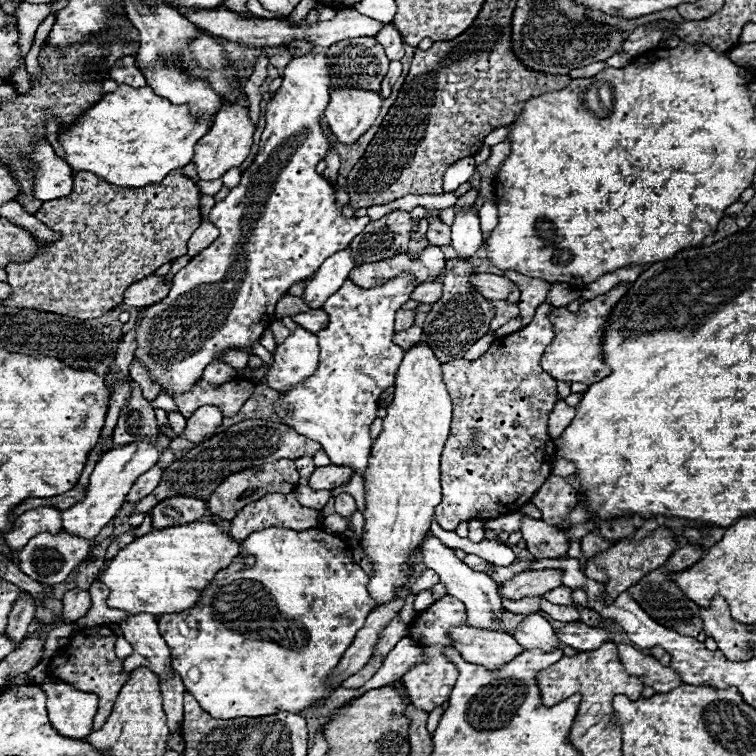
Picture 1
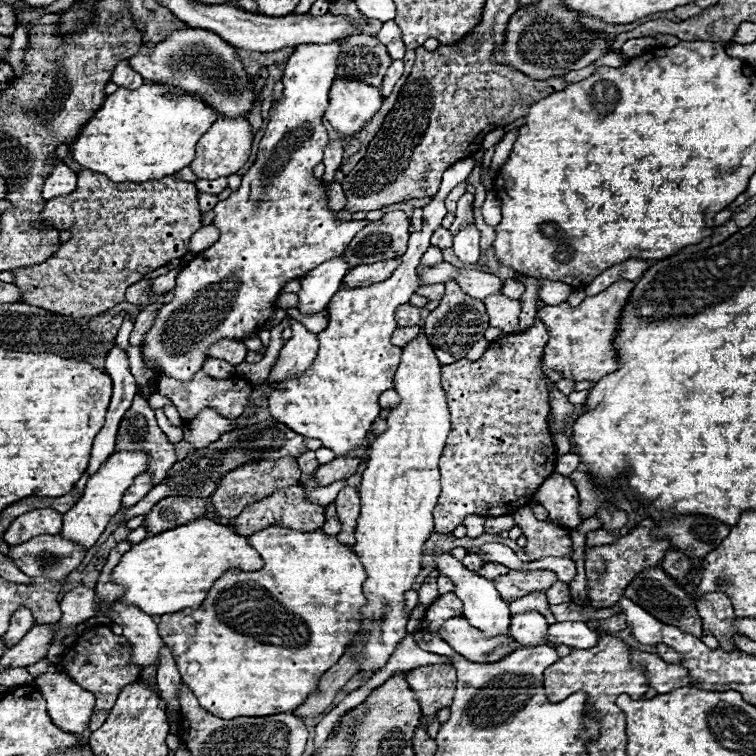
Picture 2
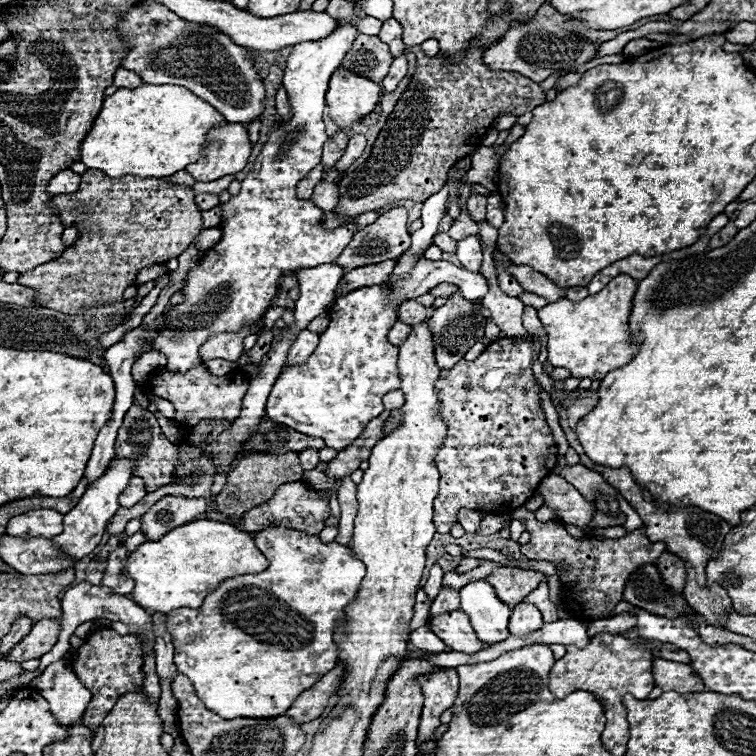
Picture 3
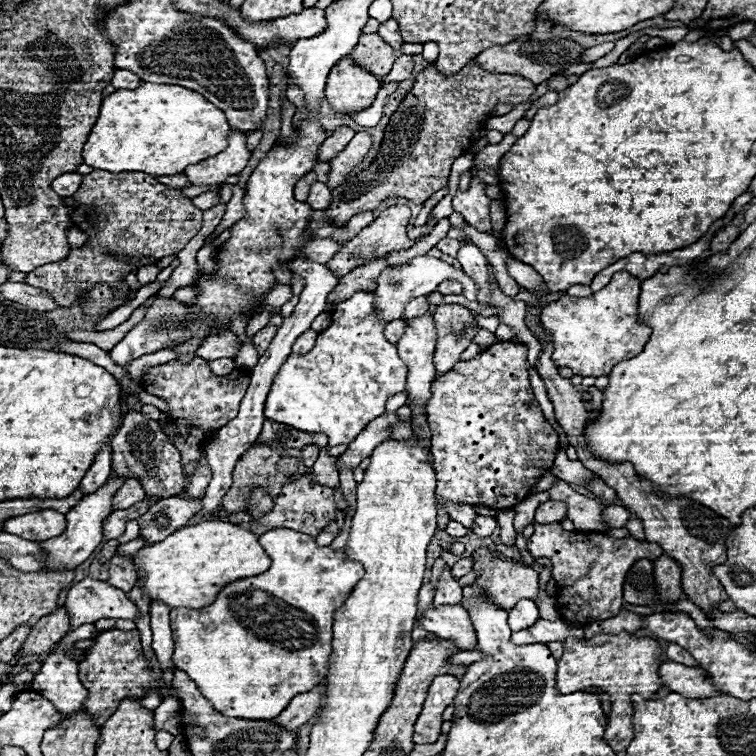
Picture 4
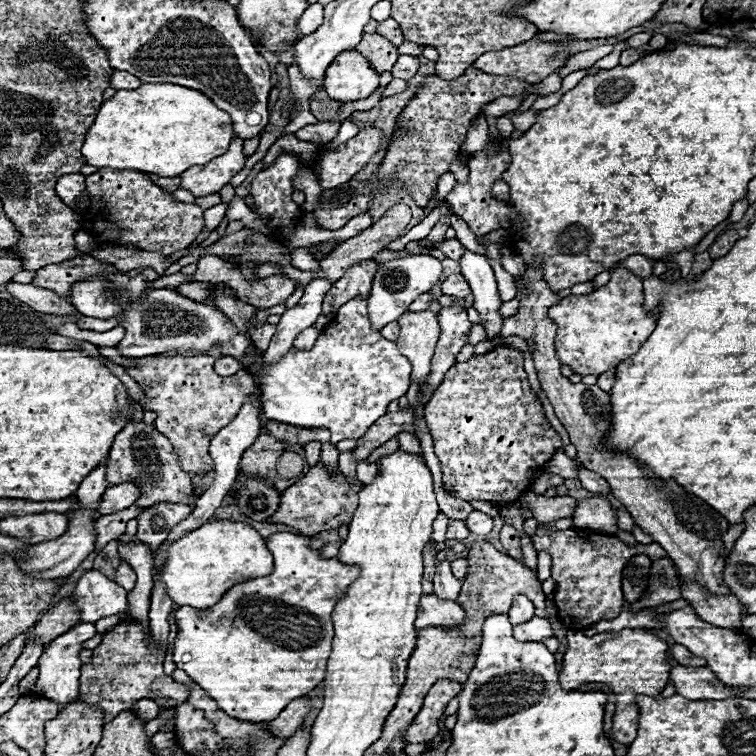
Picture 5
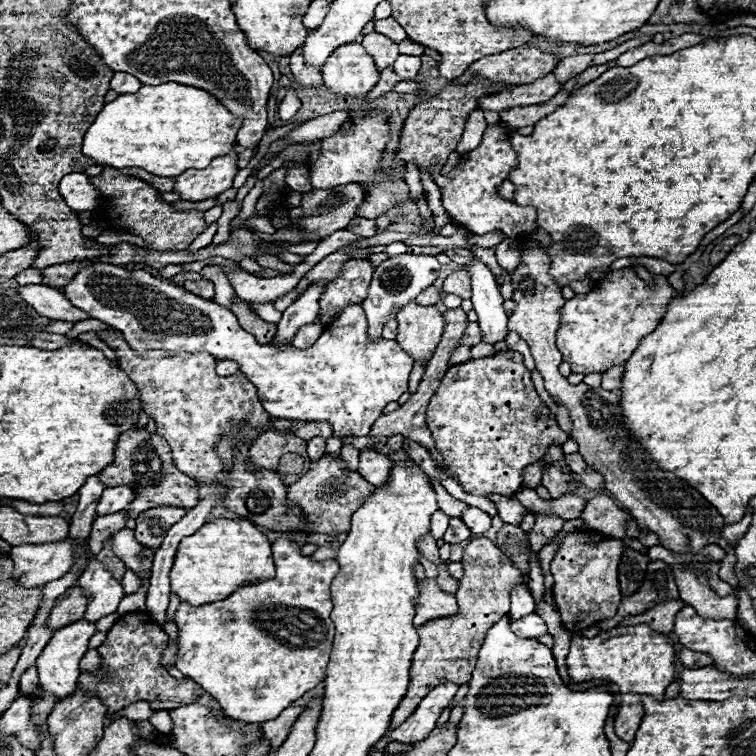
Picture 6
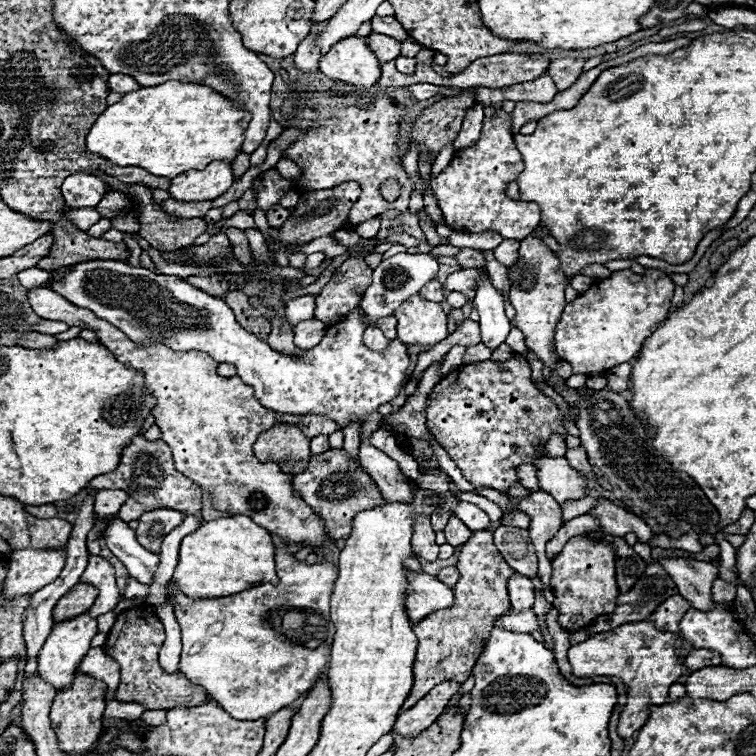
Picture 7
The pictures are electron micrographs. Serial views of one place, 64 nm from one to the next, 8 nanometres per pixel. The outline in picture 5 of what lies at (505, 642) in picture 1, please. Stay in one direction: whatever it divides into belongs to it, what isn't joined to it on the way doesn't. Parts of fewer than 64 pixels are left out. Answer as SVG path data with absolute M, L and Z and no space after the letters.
M434 594L422 596L418 604L418 618L416 628L442 628L442 630L454 630L462 626L466 620L466 612L460 608L460 604L452 600L438 600Z

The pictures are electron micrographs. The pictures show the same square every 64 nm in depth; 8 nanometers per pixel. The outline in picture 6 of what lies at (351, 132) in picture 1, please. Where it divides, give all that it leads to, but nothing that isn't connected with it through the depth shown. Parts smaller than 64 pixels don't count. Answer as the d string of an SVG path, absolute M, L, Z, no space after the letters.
M354 42L338 48L322 66L324 84L338 96L364 96L380 78L380 70L364 48Z

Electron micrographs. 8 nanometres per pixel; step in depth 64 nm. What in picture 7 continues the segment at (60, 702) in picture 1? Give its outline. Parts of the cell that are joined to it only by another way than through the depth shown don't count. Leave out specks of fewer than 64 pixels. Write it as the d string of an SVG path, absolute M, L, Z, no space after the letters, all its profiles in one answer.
M82 614L82 616L76 616L72 620L54 624L44 648L38 654L38 674L40 674L40 678L46 680L56 690L68 688L72 684L72 680L74 680L78 664L82 662L82 658L90 650L90 640L94 638L94 634L98 634L96 620L92 616L88 616L88 614Z

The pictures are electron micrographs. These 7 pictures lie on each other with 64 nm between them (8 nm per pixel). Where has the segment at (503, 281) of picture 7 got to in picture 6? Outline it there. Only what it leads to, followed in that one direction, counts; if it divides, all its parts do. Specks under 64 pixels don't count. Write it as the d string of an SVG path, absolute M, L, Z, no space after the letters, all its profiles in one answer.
M470 246L470 250L474 252L474 256L478 256L488 268L492 268L492 272L494 272L494 276L496 276L496 280L500 282L500 272L502 272L502 268L498 266L498 262L496 262L496 256L494 256L494 250L492 248L478 248L478 246Z

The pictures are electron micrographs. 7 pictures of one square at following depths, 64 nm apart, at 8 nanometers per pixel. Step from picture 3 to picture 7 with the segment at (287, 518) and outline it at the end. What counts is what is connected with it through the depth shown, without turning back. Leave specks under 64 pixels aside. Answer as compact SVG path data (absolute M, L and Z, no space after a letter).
M328 450L320 456L312 456L308 468L294 478L294 490L314 510L314 514L324 520L324 528L334 540L350 536L354 514L382 504L382 494L372 478L342 450Z

